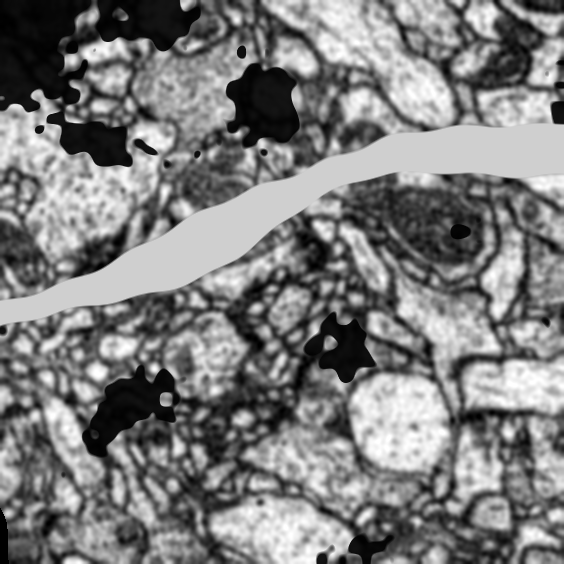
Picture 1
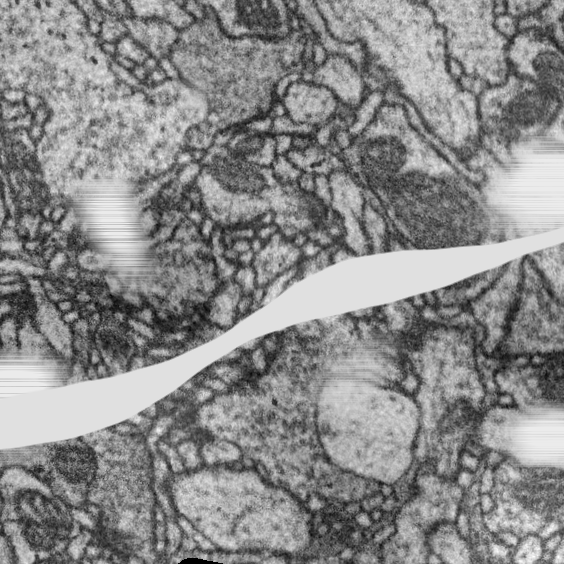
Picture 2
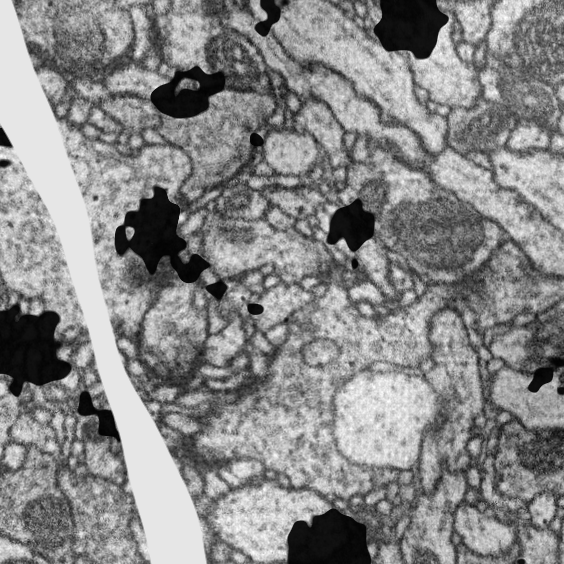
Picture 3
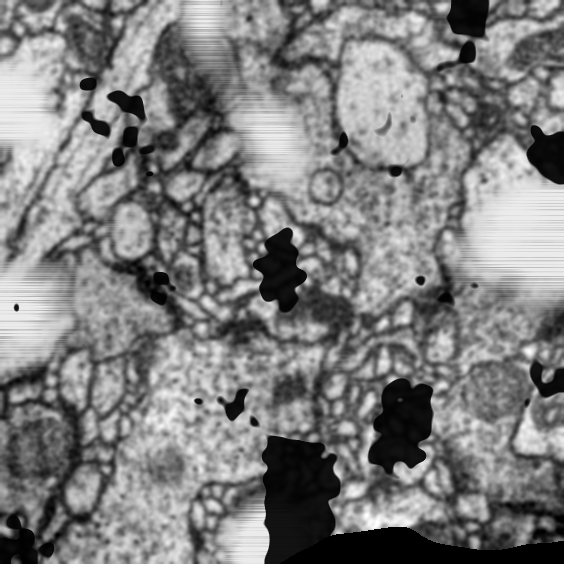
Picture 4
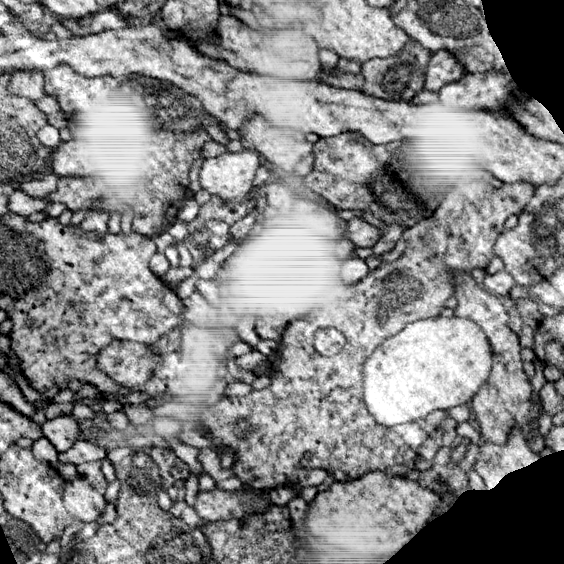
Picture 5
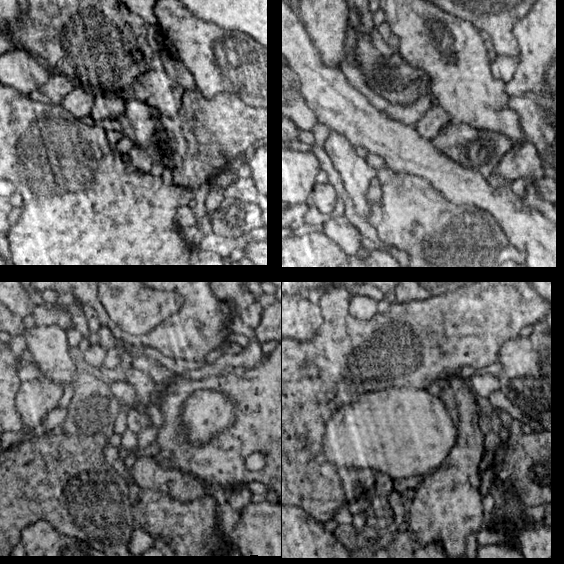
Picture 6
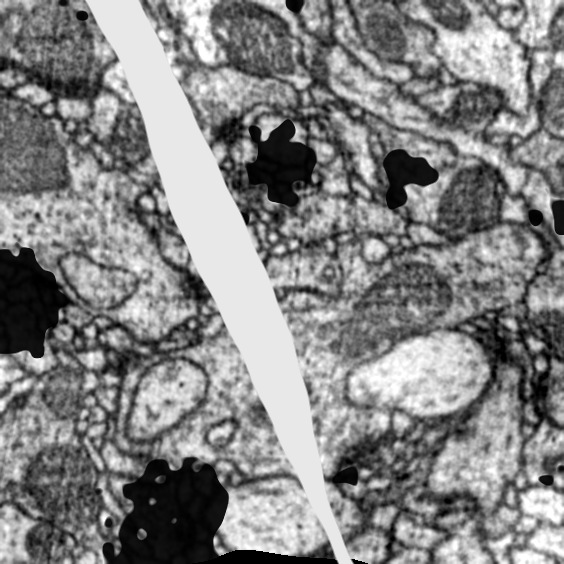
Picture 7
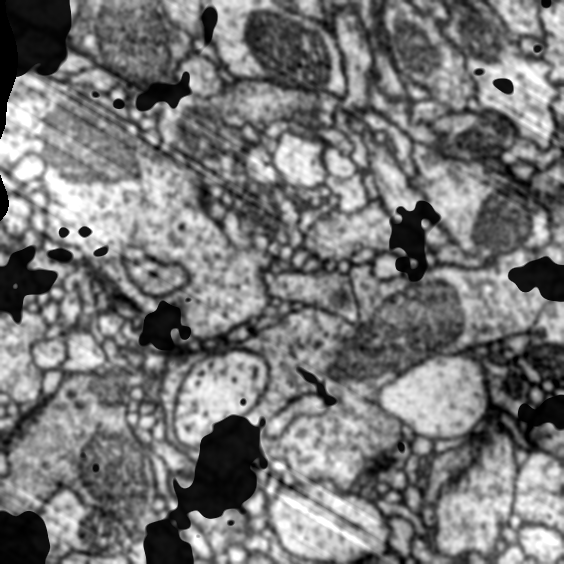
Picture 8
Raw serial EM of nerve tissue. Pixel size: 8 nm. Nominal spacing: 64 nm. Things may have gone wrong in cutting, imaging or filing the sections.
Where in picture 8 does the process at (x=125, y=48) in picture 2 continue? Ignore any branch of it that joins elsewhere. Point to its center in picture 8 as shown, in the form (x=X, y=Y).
(x=95, y=78)

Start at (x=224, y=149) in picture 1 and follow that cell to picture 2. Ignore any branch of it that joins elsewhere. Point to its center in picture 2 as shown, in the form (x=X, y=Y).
(x=259, y=148)

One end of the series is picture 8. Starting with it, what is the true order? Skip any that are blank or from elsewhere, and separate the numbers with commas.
8, 7, 6, 5, 4, 3, 2, 1

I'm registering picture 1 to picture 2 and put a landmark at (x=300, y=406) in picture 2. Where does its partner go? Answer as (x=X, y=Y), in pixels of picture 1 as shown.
(x=332, y=421)

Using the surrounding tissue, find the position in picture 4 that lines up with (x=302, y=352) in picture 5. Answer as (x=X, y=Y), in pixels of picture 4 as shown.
(x=329, y=214)

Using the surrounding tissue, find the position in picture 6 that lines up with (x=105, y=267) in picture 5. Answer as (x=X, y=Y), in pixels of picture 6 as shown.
(x=134, y=197)

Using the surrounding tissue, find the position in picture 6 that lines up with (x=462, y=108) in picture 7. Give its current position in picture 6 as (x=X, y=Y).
(x=462, y=155)

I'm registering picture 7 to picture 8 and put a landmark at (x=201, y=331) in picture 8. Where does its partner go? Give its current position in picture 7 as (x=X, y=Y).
(x=147, y=336)

